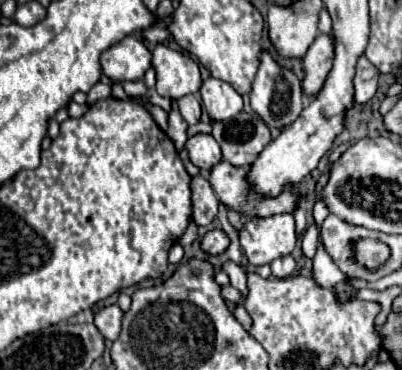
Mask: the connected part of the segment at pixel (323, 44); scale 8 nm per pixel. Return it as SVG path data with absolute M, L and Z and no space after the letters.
M319 34L313 44L309 46L305 58L303 58L303 82L301 88L307 94L307 98L313 98L321 88L323 82L331 70L333 64L333 38Z

